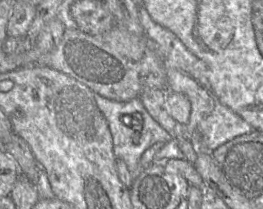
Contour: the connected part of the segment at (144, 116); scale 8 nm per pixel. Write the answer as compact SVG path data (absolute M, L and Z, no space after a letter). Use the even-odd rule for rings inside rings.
M93 93L97 107L107 120L113 141L113 151L116 159L126 163L133 181L144 169L140 169L140 158L142 154L156 143L167 143L172 136L164 130L148 113L139 98L132 99L127 102L117 102ZM132 118L140 120L140 125L130 125Z

